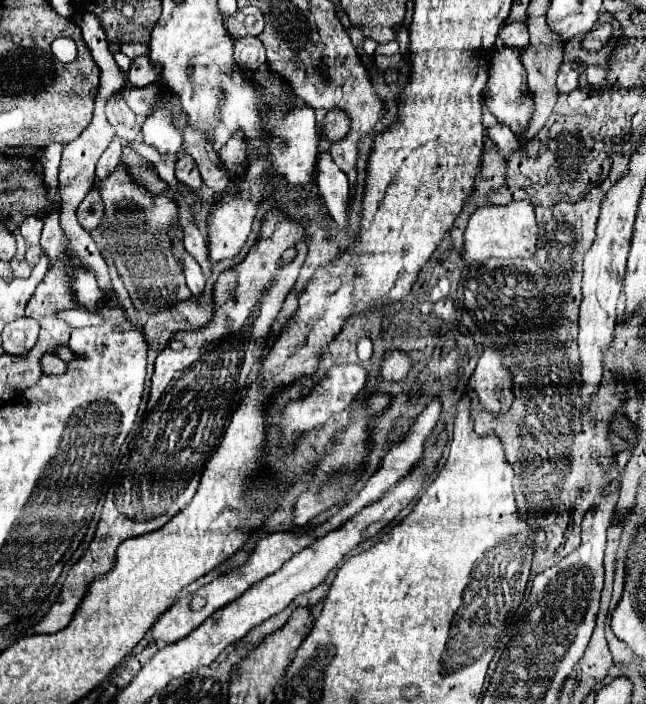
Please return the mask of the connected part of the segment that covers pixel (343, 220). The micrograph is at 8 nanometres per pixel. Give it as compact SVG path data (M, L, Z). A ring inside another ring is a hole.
M322 151L318 165L316 165L316 187L318 195L326 203L328 211L336 219L340 229L346 229L348 223L348 179L344 171L338 169L338 165L332 161L330 151Z

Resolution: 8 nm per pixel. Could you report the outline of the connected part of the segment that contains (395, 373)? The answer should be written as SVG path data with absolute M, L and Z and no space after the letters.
M392 349L392 351L386 353L386 357L382 361L380 375L388 381L402 381L402 379L408 377L410 369L412 369L410 357L400 349Z

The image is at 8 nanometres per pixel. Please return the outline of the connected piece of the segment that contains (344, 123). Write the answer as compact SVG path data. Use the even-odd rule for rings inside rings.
M338 109L328 111L324 115L324 119L320 121L320 133L330 141L344 139L348 129L350 129L350 119L348 119L348 115L344 111L338 111Z

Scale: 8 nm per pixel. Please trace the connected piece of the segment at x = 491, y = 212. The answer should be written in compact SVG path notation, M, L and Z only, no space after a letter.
M512 201L504 207L486 205L470 215L466 227L466 263L484 263L488 259L530 259L536 253L538 243L538 221L534 205L530 201Z

